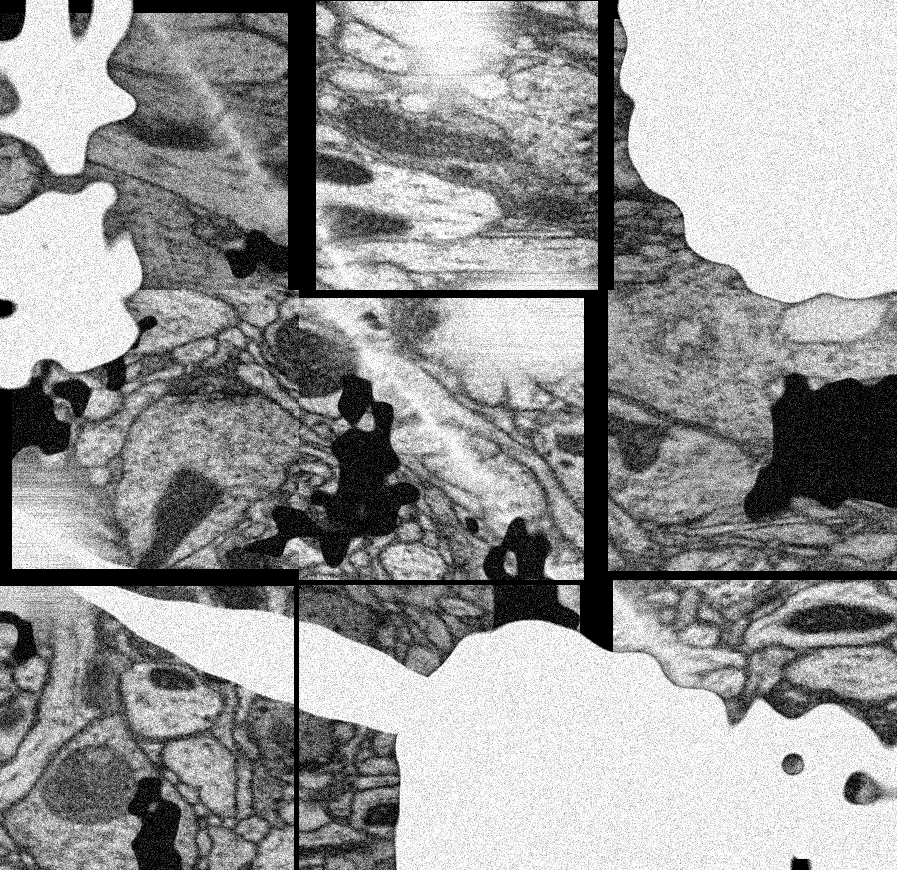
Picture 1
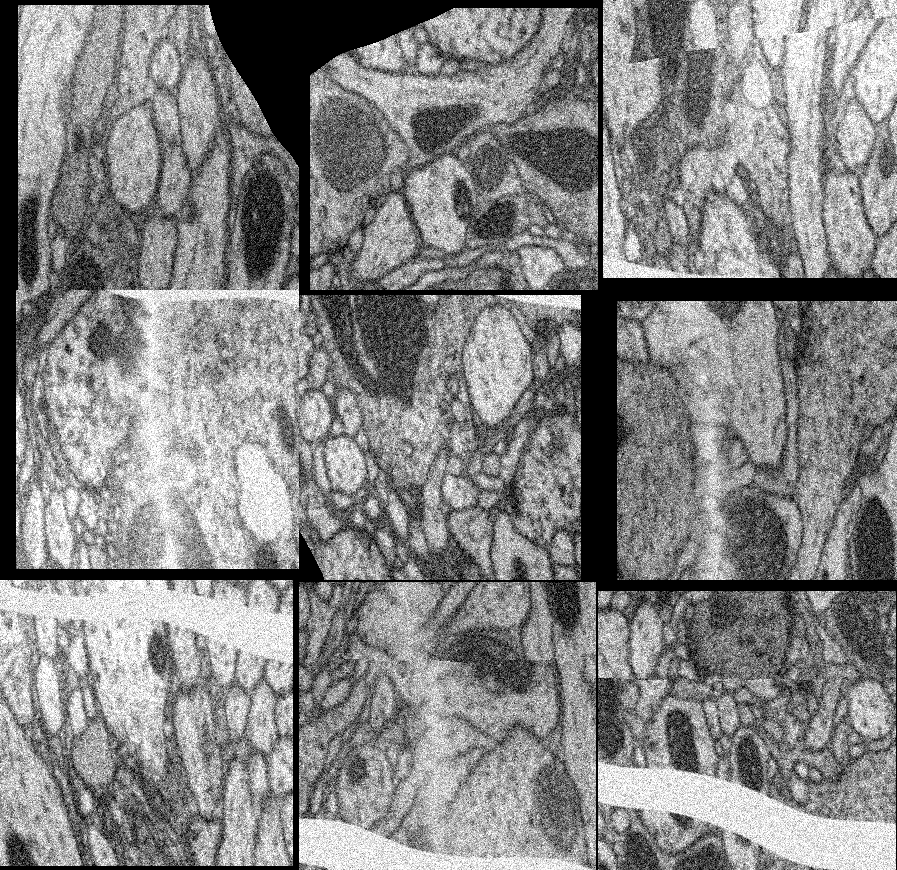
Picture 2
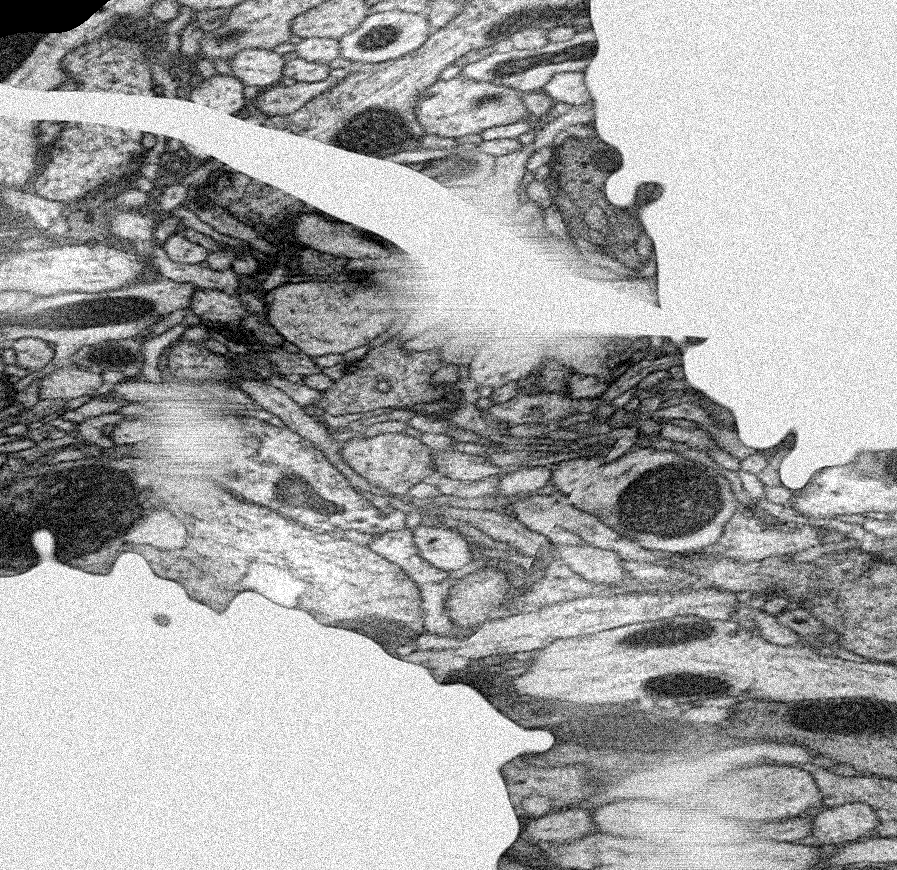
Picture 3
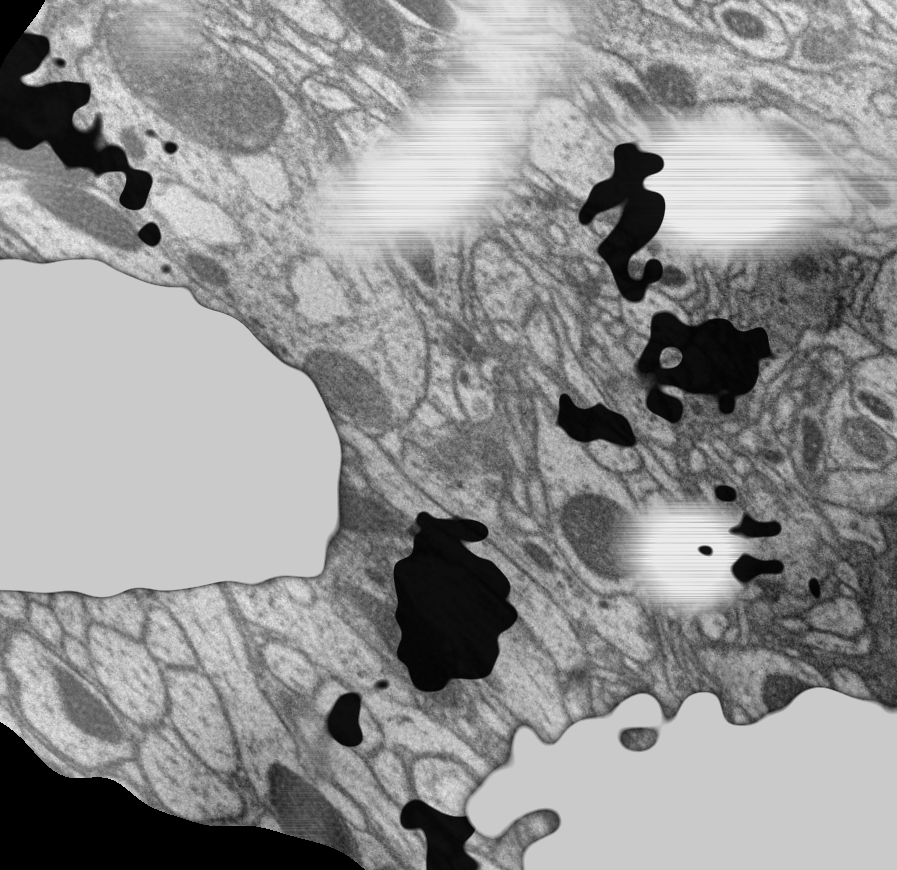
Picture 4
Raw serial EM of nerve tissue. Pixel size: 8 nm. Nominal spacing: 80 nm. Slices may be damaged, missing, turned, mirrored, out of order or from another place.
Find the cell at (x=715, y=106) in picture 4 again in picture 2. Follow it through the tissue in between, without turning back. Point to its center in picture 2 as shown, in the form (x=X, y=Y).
(x=682, y=759)

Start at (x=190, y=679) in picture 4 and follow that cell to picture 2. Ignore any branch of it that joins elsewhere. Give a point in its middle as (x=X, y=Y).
(x=882, y=71)

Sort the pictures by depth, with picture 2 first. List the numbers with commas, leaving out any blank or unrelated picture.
2, 1, 3, 4

